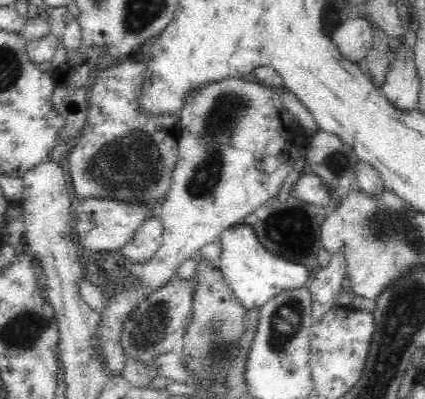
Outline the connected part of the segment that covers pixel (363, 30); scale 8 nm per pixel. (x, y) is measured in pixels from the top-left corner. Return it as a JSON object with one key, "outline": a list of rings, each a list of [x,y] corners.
{"outline":[[[348,17],[334,31],[331,41],[340,54],[357,65],[365,59],[372,46],[374,26],[366,18]]]}

